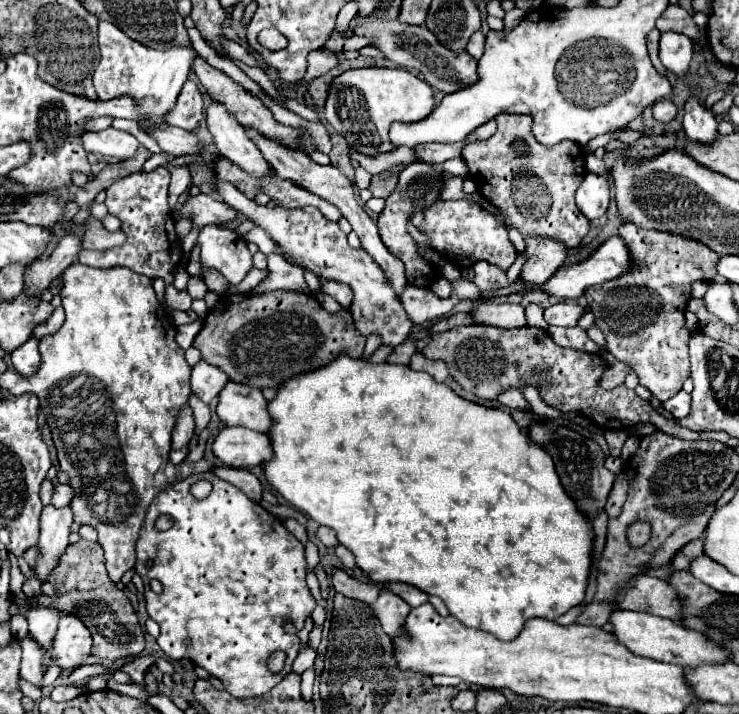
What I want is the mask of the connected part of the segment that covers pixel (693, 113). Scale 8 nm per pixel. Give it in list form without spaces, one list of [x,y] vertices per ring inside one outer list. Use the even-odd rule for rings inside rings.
[[[691,87],[693,91],[693,99],[687,101],[685,105],[685,117],[683,117],[683,127],[685,127],[685,135],[691,141],[697,143],[709,143],[713,137],[719,135],[717,127],[717,119],[713,117],[711,111],[707,111],[701,103],[699,103],[699,87]]]

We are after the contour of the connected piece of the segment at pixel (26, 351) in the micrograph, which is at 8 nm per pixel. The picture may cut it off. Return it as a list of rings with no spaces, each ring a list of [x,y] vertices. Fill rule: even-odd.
[[[31,337],[25,345],[21,345],[19,349],[15,349],[11,353],[11,363],[15,367],[15,371],[23,377],[35,375],[37,367],[39,367],[39,341],[35,337]]]

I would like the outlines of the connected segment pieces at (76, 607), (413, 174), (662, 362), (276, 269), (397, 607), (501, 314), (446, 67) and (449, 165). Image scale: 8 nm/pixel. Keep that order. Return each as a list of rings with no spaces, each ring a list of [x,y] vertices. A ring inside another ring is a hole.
[[[79,539],[77,543],[69,545],[67,551],[61,555],[59,565],[51,573],[49,583],[55,589],[55,597],[47,599],[47,595],[41,595],[33,601],[33,607],[53,607],[59,613],[77,615],[91,631],[91,639],[93,639],[91,655],[107,661],[117,661],[125,657],[137,657],[145,649],[143,629],[137,621],[131,601],[109,579],[105,569],[103,549],[99,543]]]
[[[411,163],[399,173],[399,183],[397,183],[395,191],[385,199],[385,209],[381,211],[379,221],[377,221],[379,235],[385,243],[385,247],[405,263],[407,279],[415,287],[431,287],[431,283],[437,277],[435,277],[433,267],[423,257],[419,257],[419,253],[415,251],[415,241],[407,233],[407,223],[409,223],[413,211],[417,211],[417,209],[423,211],[425,207],[431,207],[439,199],[439,191],[441,191],[441,177],[435,173],[435,167],[429,167],[427,163]]]
[[[625,223],[619,229],[619,235],[625,239],[631,257],[633,257],[633,269],[613,281],[607,281],[597,287],[589,287],[585,291],[585,299],[589,303],[589,309],[595,315],[595,323],[603,331],[607,339],[607,349],[617,359],[627,363],[639,377],[639,383],[647,387],[659,401],[667,401],[675,393],[681,391],[685,379],[689,377],[689,335],[695,335],[698,331],[689,333],[685,327],[685,305],[689,301],[691,283],[695,280],[703,280],[707,283],[713,281],[717,275],[717,259],[721,259],[715,251],[709,251],[703,243],[697,243],[695,239],[685,239],[683,235],[665,235],[665,231],[645,231],[633,223]],[[645,275],[657,275],[657,281],[643,283]]]
[[[269,253],[267,261],[269,261],[269,275],[263,283],[259,283],[253,289],[253,293],[269,293],[273,289],[309,293],[309,285],[305,281],[305,273],[301,267],[287,263],[279,253]]]
[[[381,589],[381,595],[379,595],[377,603],[373,605],[373,611],[375,611],[375,617],[379,619],[383,631],[393,637],[393,635],[401,635],[401,627],[405,627],[405,619],[409,615],[411,607],[405,605],[401,597],[393,595],[391,591]]]
[[[483,299],[473,301],[475,303],[475,311],[473,317],[477,323],[485,323],[485,325],[495,325],[495,327],[525,327],[527,319],[525,319],[525,309],[519,305],[497,305],[497,303],[485,303]]]
[[[367,17],[363,21],[367,23],[361,23],[355,29],[355,35],[373,37],[377,41],[377,47],[387,55],[387,59],[395,61],[399,67],[417,69],[419,73],[423,73],[425,81],[437,91],[449,95],[477,83],[477,59],[473,59],[467,51],[461,51],[461,55],[453,55],[453,51],[437,43],[437,37],[429,33],[425,25],[405,25],[387,17]]]
[[[456,157],[450,160],[445,161],[441,165],[443,171],[453,173],[454,175],[467,175],[469,171],[462,157]]]

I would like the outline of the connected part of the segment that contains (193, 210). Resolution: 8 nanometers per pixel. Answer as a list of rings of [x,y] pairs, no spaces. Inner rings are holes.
[[[201,193],[197,197],[189,197],[185,207],[179,213],[175,213],[175,219],[181,219],[181,217],[191,217],[193,219],[193,229],[183,239],[183,255],[189,255],[193,245],[195,245],[197,233],[199,233],[199,229],[203,225],[209,225],[209,223],[223,225],[223,223],[235,221],[237,219],[237,211],[233,211],[229,205],[225,205],[221,201],[215,201],[213,197]]]

